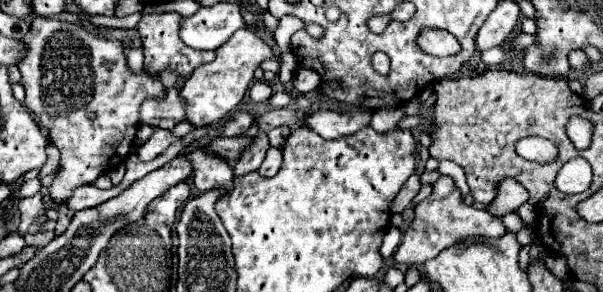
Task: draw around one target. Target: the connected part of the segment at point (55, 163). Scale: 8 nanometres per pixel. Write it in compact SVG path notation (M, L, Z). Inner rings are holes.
M49 143L48 147L51 147L47 148L46 150L48 155L48 161L46 162L46 165L44 165L44 167L41 168L41 170L47 170L47 175L50 175L55 174L56 169L58 169L60 165L60 153L58 149L55 148L56 146L52 143Z

